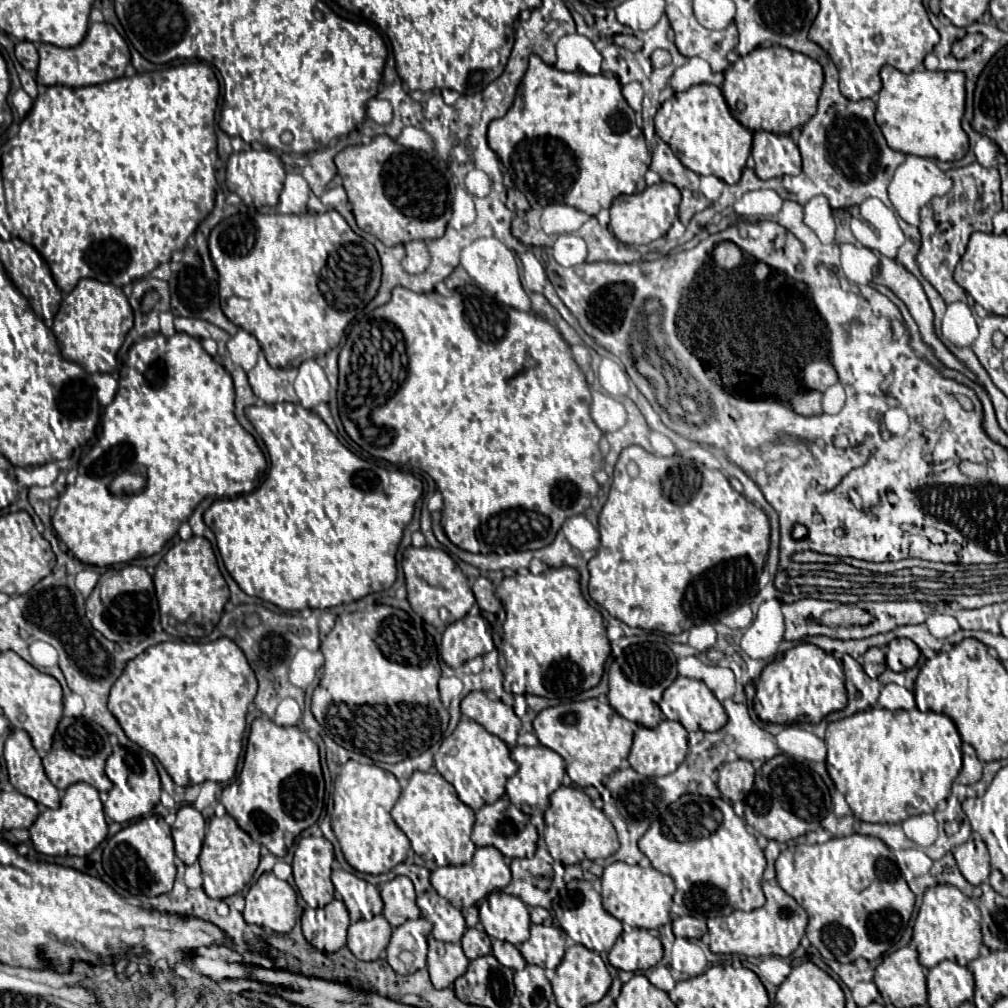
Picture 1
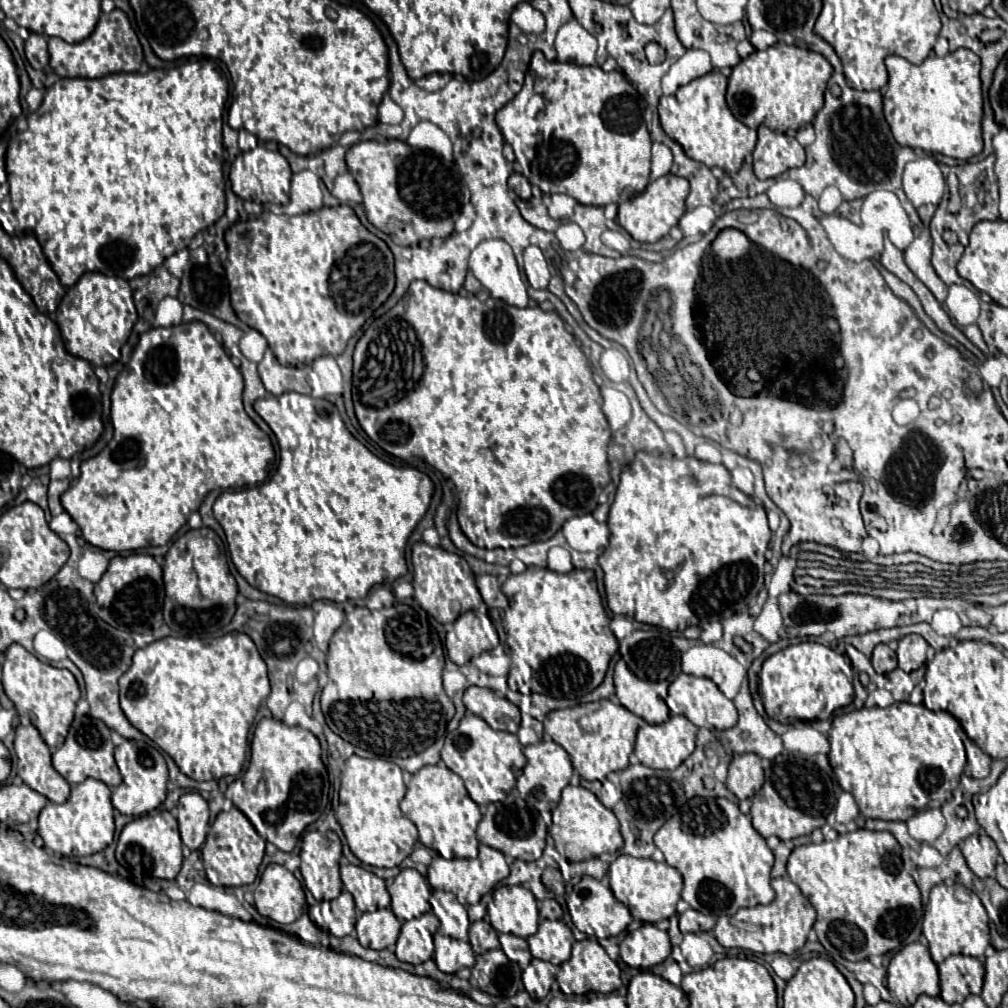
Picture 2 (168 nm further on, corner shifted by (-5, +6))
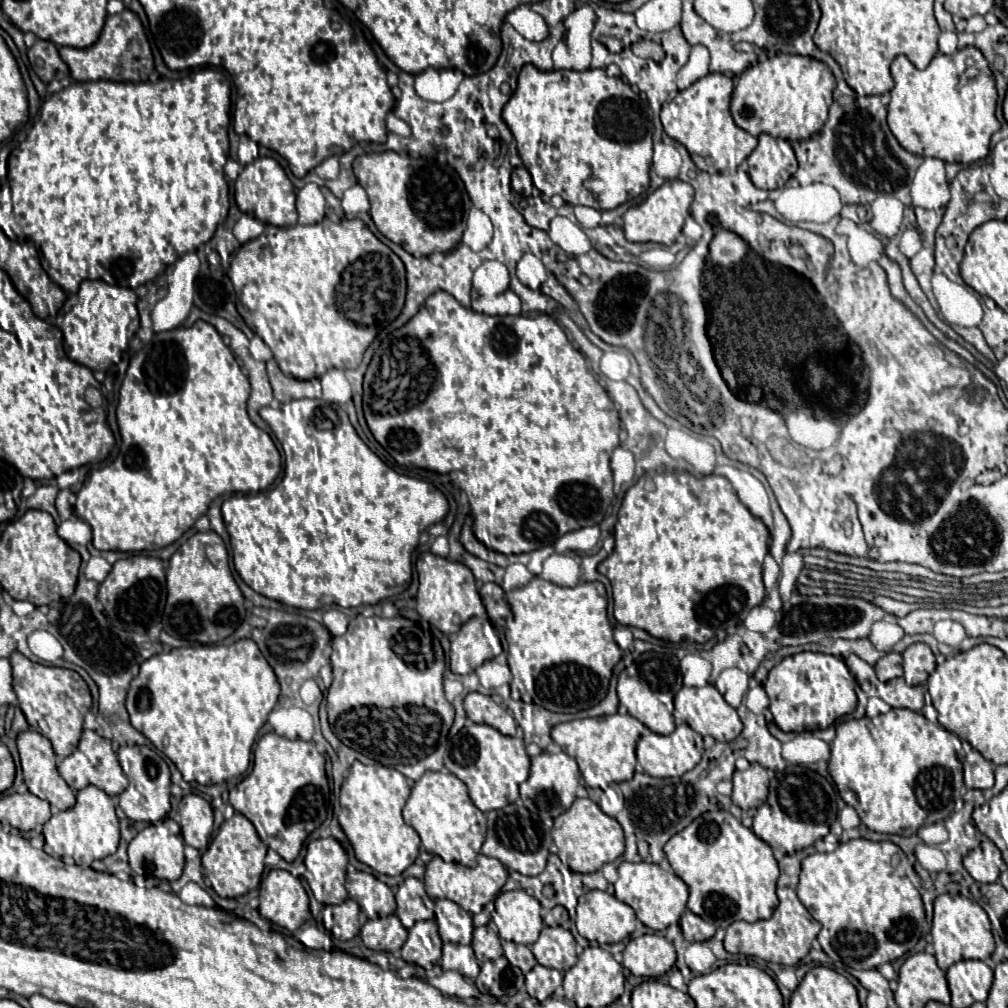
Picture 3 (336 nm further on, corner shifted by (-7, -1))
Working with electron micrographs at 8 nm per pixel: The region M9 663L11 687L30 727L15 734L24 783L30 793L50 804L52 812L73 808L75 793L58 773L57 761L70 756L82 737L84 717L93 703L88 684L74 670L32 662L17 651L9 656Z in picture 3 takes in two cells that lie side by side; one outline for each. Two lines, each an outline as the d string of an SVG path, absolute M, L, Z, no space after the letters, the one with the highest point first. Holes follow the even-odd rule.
M17 651L9 656L9 663L11 687L29 727L50 740L58 760L70 756L82 737L84 717L92 708L88 684L74 670L32 662Z
M31 728L19 732L15 736L17 738L20 762L22 762L23 779L29 792L34 794L34 796L38 796L38 798L42 798L42 800L46 800L50 804L52 812L73 808L76 802L75 793L58 773L57 754L55 754L50 740Z

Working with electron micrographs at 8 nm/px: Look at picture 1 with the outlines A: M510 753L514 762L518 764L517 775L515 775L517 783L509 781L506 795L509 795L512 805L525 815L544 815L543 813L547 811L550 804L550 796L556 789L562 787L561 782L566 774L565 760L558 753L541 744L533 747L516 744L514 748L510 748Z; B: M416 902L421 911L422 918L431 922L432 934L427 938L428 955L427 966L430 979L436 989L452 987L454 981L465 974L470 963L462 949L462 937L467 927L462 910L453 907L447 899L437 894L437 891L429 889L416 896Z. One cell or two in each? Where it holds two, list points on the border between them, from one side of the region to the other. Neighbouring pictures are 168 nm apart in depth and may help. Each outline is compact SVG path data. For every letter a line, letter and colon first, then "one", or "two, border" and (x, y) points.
A: one
B: two, border (431, 934), (439, 940), (461, 944)

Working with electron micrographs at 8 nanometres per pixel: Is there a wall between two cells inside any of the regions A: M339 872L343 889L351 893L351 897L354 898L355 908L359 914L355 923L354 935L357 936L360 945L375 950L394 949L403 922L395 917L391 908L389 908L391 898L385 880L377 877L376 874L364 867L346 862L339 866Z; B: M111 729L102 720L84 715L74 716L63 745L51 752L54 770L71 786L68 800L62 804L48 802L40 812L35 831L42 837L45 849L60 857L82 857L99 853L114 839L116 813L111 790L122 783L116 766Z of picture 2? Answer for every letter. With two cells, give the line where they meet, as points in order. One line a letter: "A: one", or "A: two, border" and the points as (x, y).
A: two, border (388, 908), (377, 908), (373, 911), (358, 913)
B: two, border (71, 786), (91, 777), (101, 780), (111, 789)

